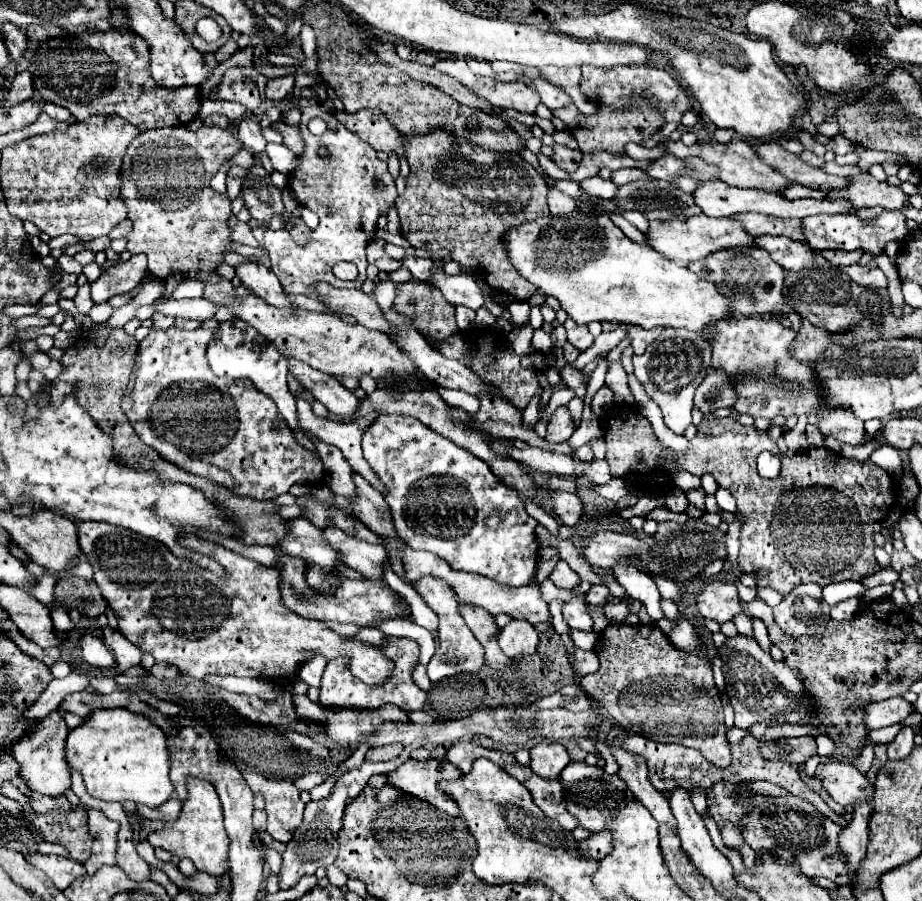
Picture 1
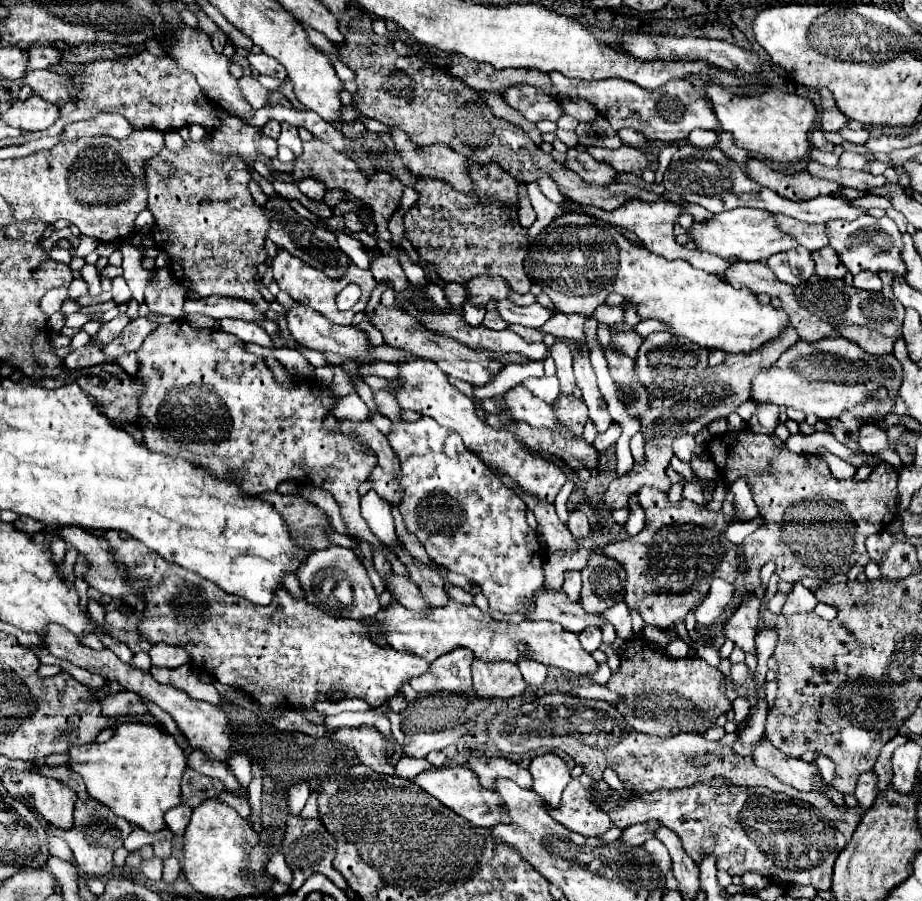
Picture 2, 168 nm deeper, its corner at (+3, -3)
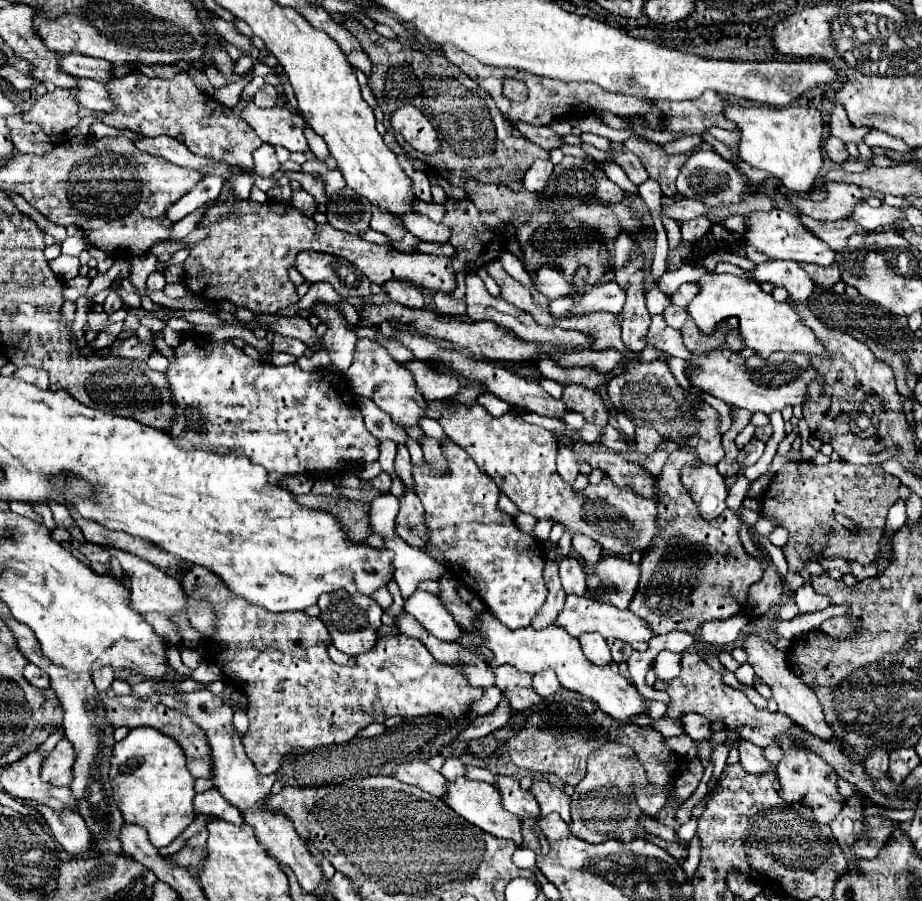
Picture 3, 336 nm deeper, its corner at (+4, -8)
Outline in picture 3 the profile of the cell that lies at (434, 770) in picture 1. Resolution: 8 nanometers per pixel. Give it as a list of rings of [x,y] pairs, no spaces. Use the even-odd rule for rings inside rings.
[[[458,777],[454,781],[450,781],[446,785],[446,793],[442,797],[442,801],[454,809],[460,817],[464,817],[466,821],[470,821],[472,825],[476,825],[478,829],[496,835],[496,837],[504,837],[504,839],[512,839],[516,845],[522,843],[522,833],[520,833],[520,819],[512,817],[512,813],[508,813],[502,805],[500,805],[500,793],[484,781],[472,781],[466,777]]]

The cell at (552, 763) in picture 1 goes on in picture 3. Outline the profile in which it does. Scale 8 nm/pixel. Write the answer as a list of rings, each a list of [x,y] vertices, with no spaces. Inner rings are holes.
[[[538,779],[532,783],[530,791],[534,793],[542,815],[556,811],[562,815],[562,819],[566,823],[570,823],[570,797],[560,787],[556,787],[554,783],[550,783],[546,779]]]

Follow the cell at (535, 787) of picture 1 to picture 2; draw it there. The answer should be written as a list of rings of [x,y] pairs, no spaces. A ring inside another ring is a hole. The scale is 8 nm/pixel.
[[[587,774],[571,780],[563,792],[561,808],[551,808],[549,814],[565,828],[579,832],[583,836],[599,836],[607,832],[613,826],[613,822],[609,812],[605,812],[597,802],[591,800],[591,790],[595,786],[597,782]]]

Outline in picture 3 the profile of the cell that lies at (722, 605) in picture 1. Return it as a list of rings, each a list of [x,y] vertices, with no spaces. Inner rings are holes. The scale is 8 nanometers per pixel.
[[[748,633],[746,639],[742,641],[742,649],[748,655],[748,663],[754,667],[754,673],[772,689],[772,697],[778,703],[778,711],[788,715],[792,721],[796,721],[798,725],[806,727],[810,733],[822,737],[822,739],[832,739],[832,729],[828,727],[828,723],[824,721],[824,713],[822,713],[822,705],[818,703],[816,695],[812,693],[810,687],[806,687],[798,677],[792,675],[790,667],[786,665],[786,655],[778,653],[774,649],[772,643],[768,643],[766,639],[758,637],[756,633]]]

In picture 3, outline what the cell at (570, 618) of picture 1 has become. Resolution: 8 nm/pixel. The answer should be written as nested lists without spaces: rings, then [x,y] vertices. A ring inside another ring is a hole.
[[[584,633],[582,637],[578,637],[578,641],[580,641],[582,651],[588,661],[592,661],[596,665],[606,665],[612,661],[606,639],[600,633]]]

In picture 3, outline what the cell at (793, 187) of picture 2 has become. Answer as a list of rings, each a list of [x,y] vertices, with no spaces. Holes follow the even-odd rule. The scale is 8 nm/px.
[[[826,181],[824,187],[828,189],[826,199],[822,201],[812,201],[804,199],[800,195],[788,195],[788,201],[798,207],[800,213],[818,219],[818,221],[838,221],[844,219],[858,201],[866,199],[864,189],[856,185],[846,185],[846,183],[834,183]]]

